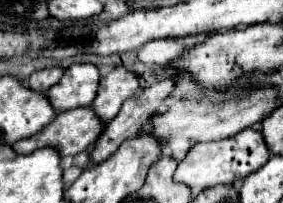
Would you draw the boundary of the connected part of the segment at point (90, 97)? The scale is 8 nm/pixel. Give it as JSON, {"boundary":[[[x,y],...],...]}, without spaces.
{"boundary":[[[73,64],[65,70],[63,78],[47,92],[51,104],[61,110],[91,106],[99,90],[99,70],[93,64]]]}

